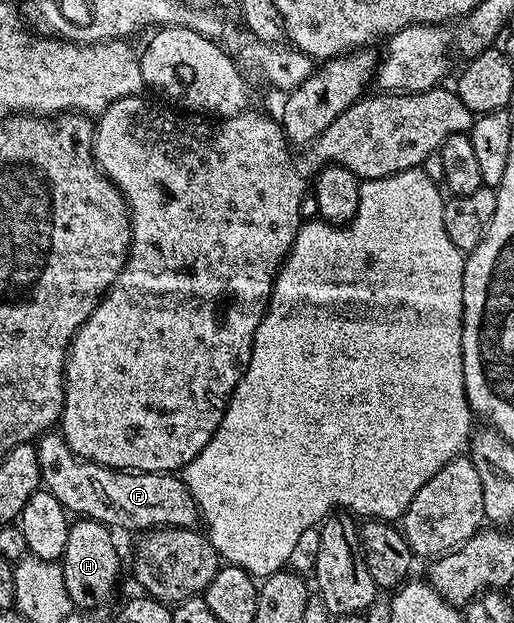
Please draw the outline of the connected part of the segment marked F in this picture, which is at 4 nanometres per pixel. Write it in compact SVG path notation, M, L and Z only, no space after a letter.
M59 431L45 432L35 441L38 454L38 466L40 467L40 483L69 513L85 520L97 520L108 525L113 530L125 528L128 532L143 533L145 530L155 529L157 526L170 528L189 528L197 523L198 505L196 499L190 494L190 490L184 485L179 475L170 472L138 472L123 468L107 468L101 464L95 464L82 459L64 441Z

